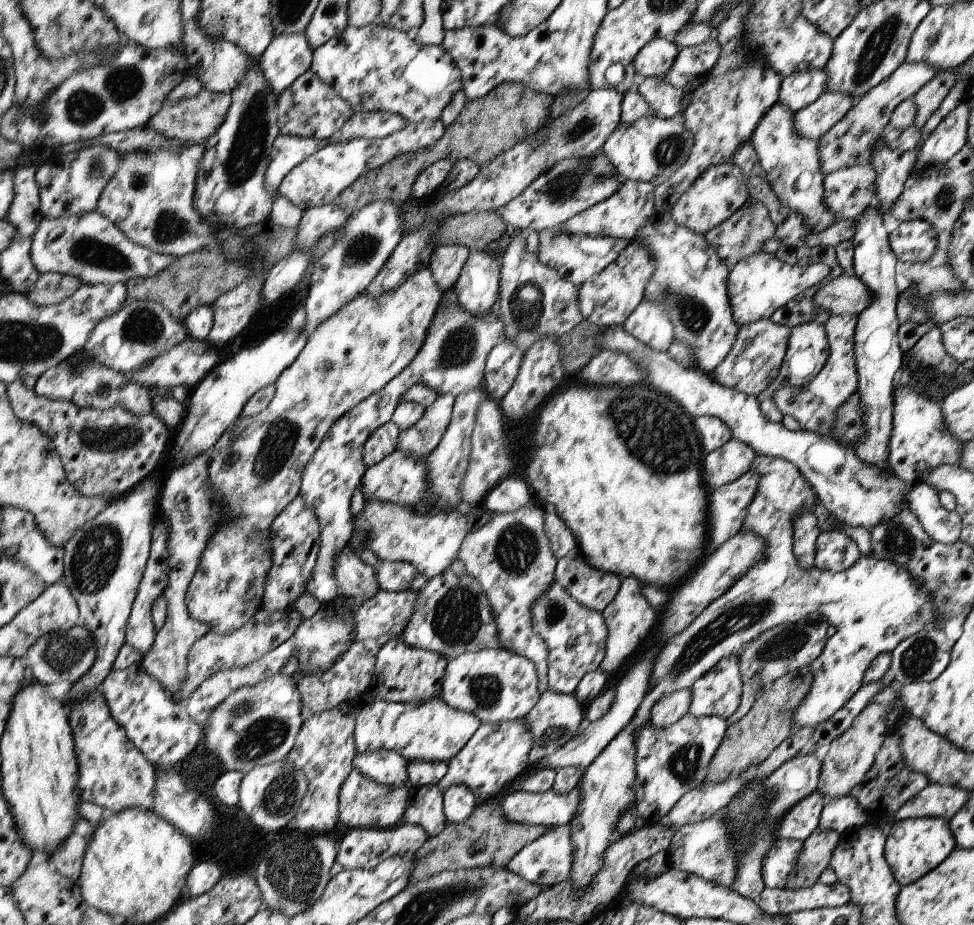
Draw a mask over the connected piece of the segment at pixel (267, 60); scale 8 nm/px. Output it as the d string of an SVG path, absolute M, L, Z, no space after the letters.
M306 33L278 34L258 60L268 86L280 95L311 69L314 50Z

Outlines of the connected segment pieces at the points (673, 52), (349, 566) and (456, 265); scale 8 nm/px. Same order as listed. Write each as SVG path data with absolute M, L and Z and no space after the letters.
M654 38L644 48L640 48L632 60L632 66L639 78L663 78L670 72L678 52L678 47L671 38Z
M349 545L336 556L335 575L339 582L337 596L351 597L357 604L380 591L372 566L362 562Z
M454 245L440 246L434 251L430 268L442 293L454 288L470 252L466 246Z

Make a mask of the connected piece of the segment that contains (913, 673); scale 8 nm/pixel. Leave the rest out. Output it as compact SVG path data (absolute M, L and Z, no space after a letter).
M924 628L906 640L902 640L891 654L891 670L895 674L895 685L905 686L914 683L932 682L936 680L950 664L954 642L943 630Z

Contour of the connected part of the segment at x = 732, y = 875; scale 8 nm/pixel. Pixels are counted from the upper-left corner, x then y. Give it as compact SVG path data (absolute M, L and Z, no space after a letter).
M712 815L702 822L686 824L674 834L672 843L667 849L668 864L674 869L682 870L685 873L696 874L708 882L714 882L718 886L731 888L736 882L738 872L738 858L734 850L734 840L728 834L728 824L720 816Z

